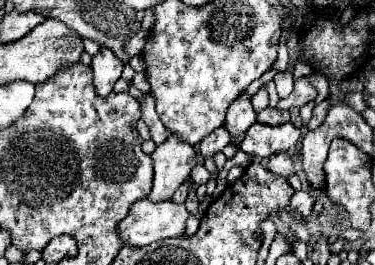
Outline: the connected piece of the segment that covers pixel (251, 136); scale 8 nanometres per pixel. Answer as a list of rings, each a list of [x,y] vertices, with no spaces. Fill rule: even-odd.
[[[255,122],[245,134],[241,150],[255,158],[269,158],[275,152],[287,152],[289,148],[293,148],[299,140],[299,134],[301,132],[291,122],[281,126],[267,126]]]

